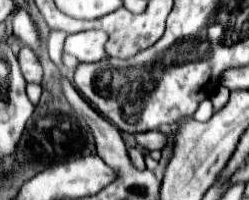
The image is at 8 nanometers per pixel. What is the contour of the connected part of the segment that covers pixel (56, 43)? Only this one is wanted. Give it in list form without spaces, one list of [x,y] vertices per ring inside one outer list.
[[[50,31],[50,37],[48,37],[48,53],[50,53],[50,59],[60,67],[64,69],[62,61],[60,61],[60,55],[62,55],[62,45],[64,45],[64,39],[66,39],[68,33],[64,31]]]

